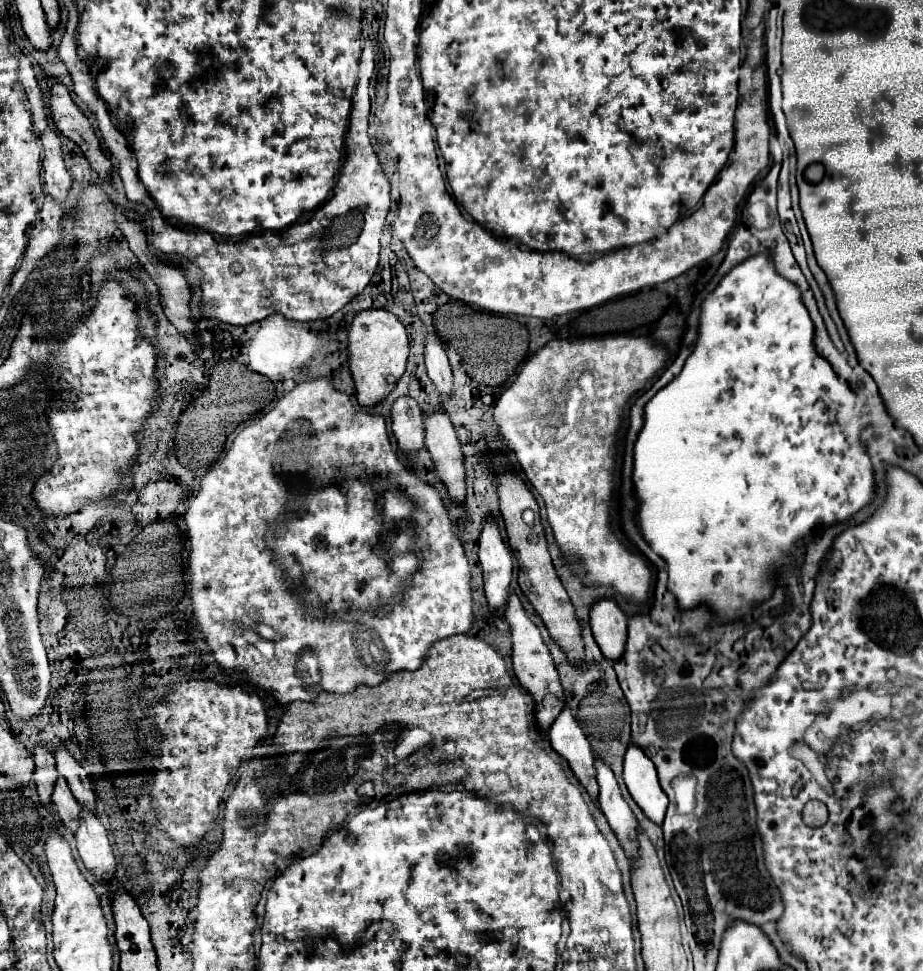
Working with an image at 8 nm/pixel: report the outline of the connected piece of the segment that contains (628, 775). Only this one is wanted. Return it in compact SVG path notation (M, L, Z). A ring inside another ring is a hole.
M633 744L629 746L625 754L623 780L625 780L625 786L631 798L637 802L643 814L651 822L661 824L665 818L665 810L667 810L667 796L659 786L657 770L653 762Z

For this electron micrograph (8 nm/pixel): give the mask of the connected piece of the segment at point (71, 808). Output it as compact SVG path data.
M59 778L53 790L53 808L59 814L61 822L75 834L77 832L77 814L81 812L79 802L73 798L65 778Z

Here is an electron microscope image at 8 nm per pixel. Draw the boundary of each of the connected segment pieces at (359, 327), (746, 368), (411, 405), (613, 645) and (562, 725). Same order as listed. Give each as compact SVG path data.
M365 310L355 316L349 330L349 366L355 380L355 396L361 406L375 406L387 398L405 372L409 340L405 326L387 310Z
M757 254L745 262L741 262L739 266L735 266L723 280L721 284L715 288L713 294L709 294L701 306L701 330L699 330L699 338L697 338L697 344L695 344L695 350L693 354L687 358L683 370L679 376L673 378L673 382L669 382L663 390L659 390L645 406L645 426L635 442L635 468L633 468L633 482L635 482L635 490L637 490L637 498L639 498L639 530L643 534L643 538L649 542L649 546L667 560L667 572L669 572L669 590L677 596L677 602L679 602L679 608L687 610L687 608L693 608L697 604L703 604L703 602L709 602L709 606L713 606L715 610L715 616L721 618L721 620L731 620L731 618L737 618L737 616L743 616L747 614L757 602L763 602L771 596L771 588L769 588L769 574L773 574L771 570L775 570L777 564L785 564L787 558L791 558L793 550L799 546L799 542L809 536L809 532L817 532L825 526L831 526L835 520L841 522L841 520L847 520L851 518L855 512L859 512L871 498L873 498L873 490L875 490L875 478L873 478L873 466L871 466L871 460L867 458L867 452L865 452L865 444L863 444L863 438L861 438L861 432L865 428L865 420L861 418L861 406L857 404L857 396L849 390L849 386L845 382L841 382L837 378L837 374L833 372L833 368L829 366L829 362L825 362L817 352L815 352L815 346L813 346L813 322L809 318L809 312L805 310L803 302L801 302L801 294L799 294L799 288L785 280L783 276L779 276L773 268L773 260L767 256L767 254Z
M401 396L393 404L393 434L397 438L401 452L417 452L425 448L425 424L421 406L409 398Z
M601 600L591 608L589 624L603 656L611 662L617 662L617 658L621 658L625 652L627 616L613 600Z
M569 706L563 708L559 718L549 730L553 750L569 762L575 778L585 786L591 800L597 802L597 772L593 770L593 750L581 726L573 718Z

